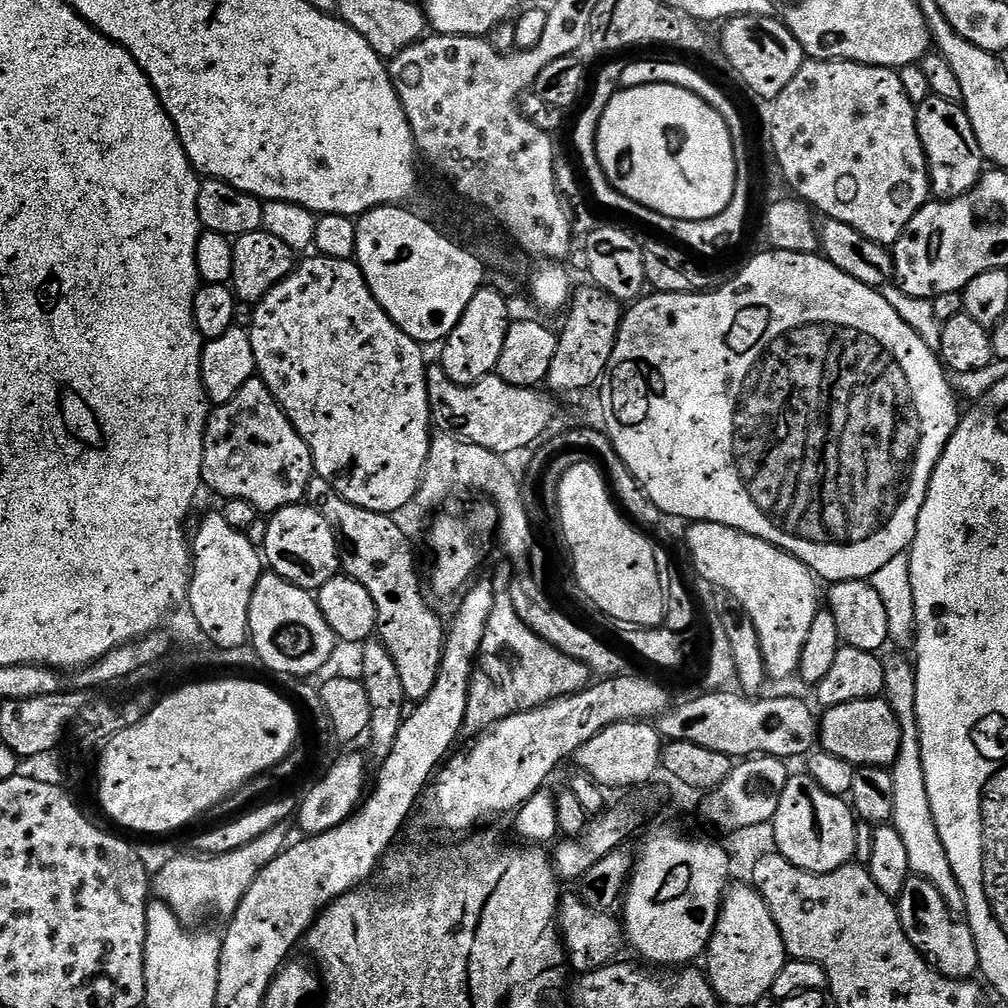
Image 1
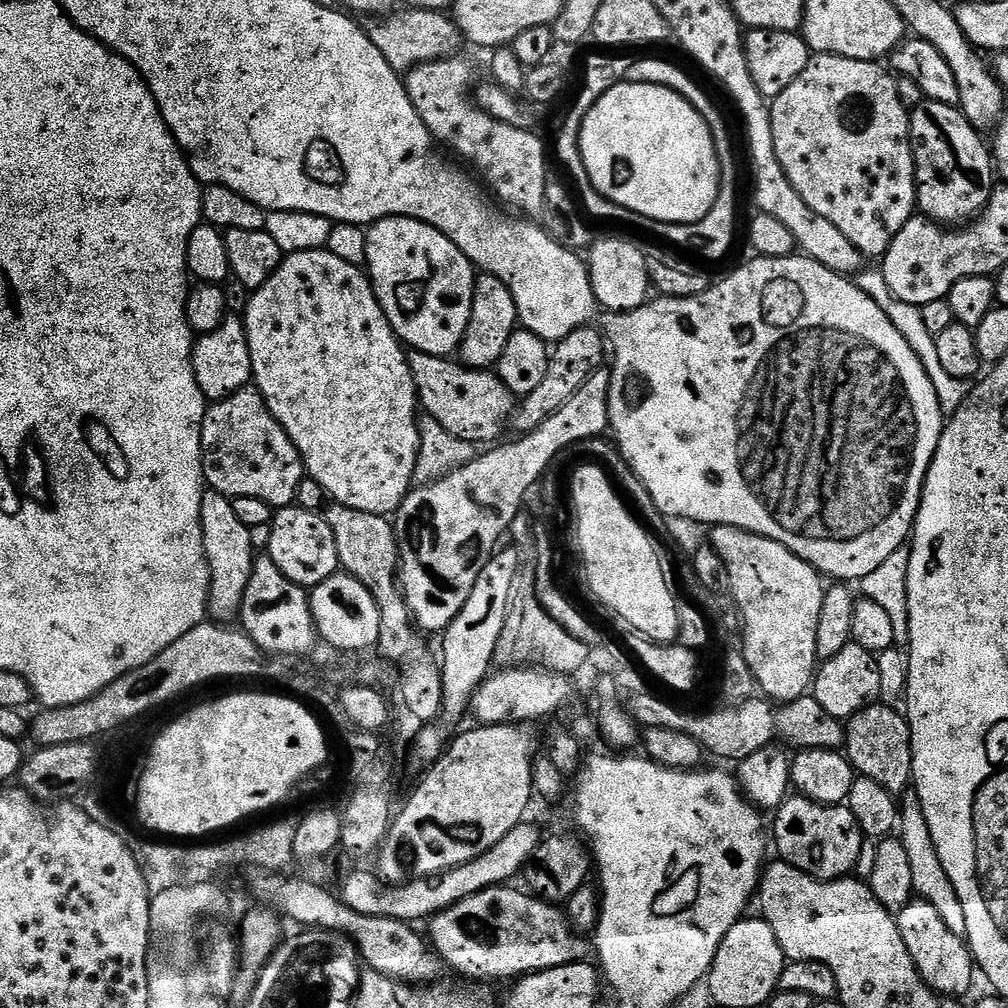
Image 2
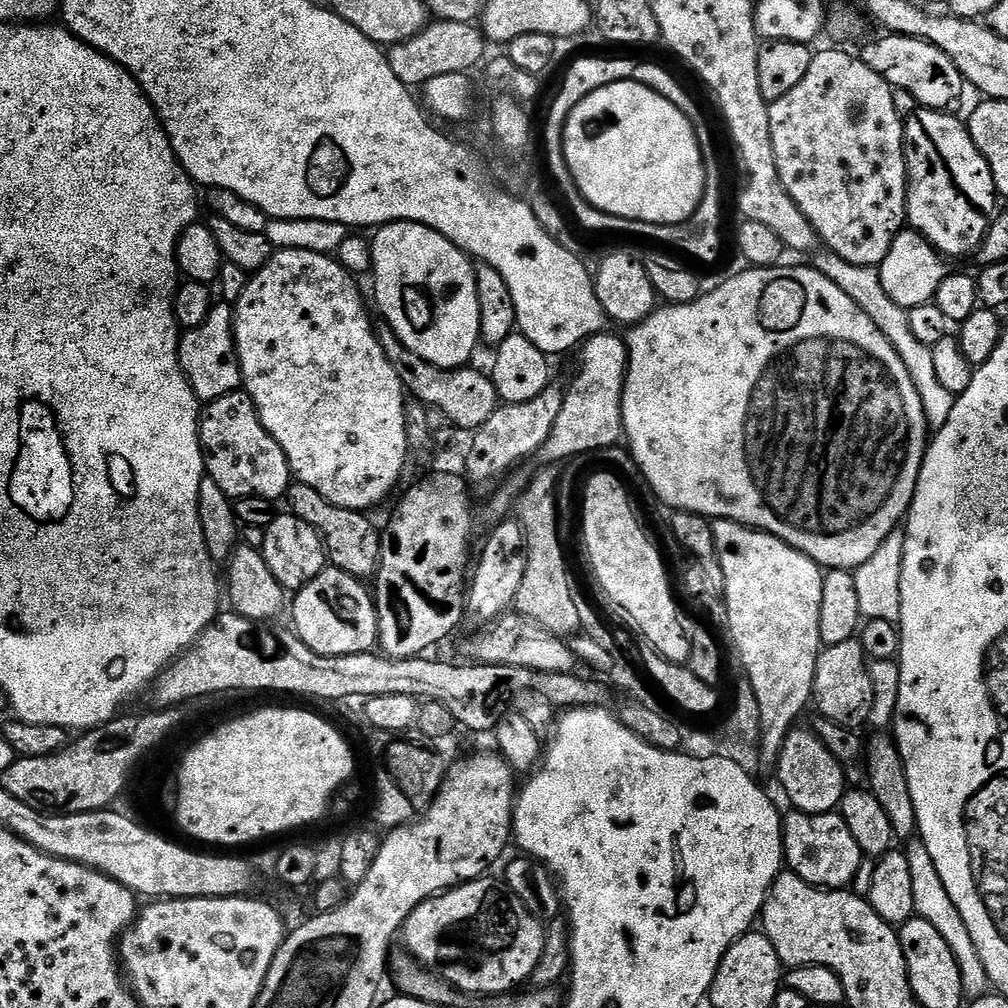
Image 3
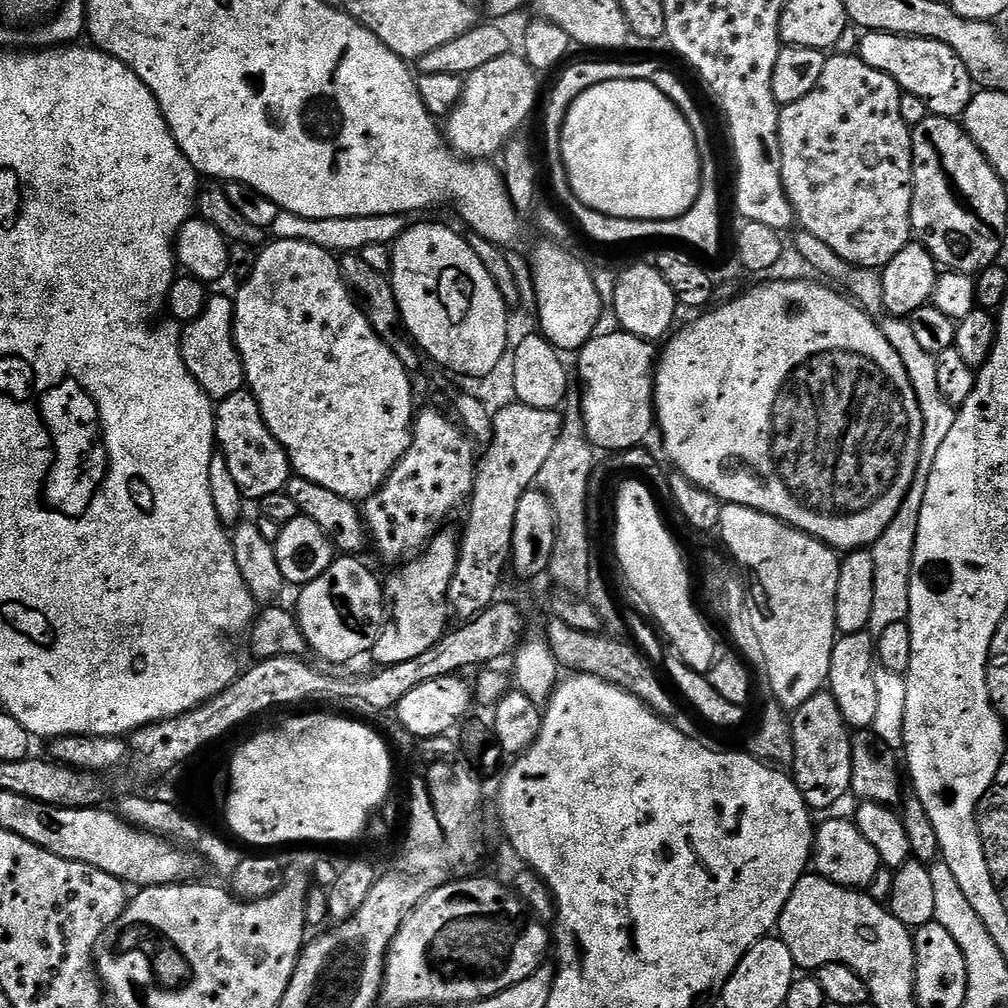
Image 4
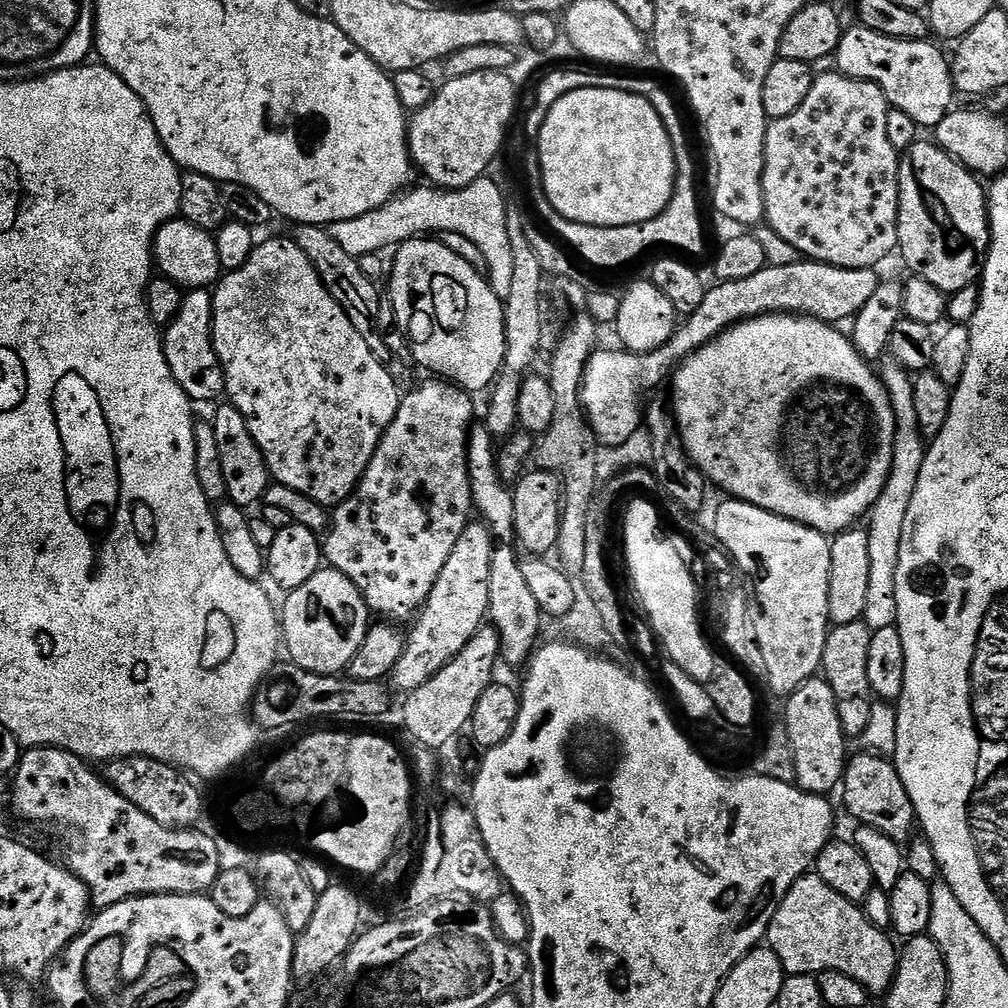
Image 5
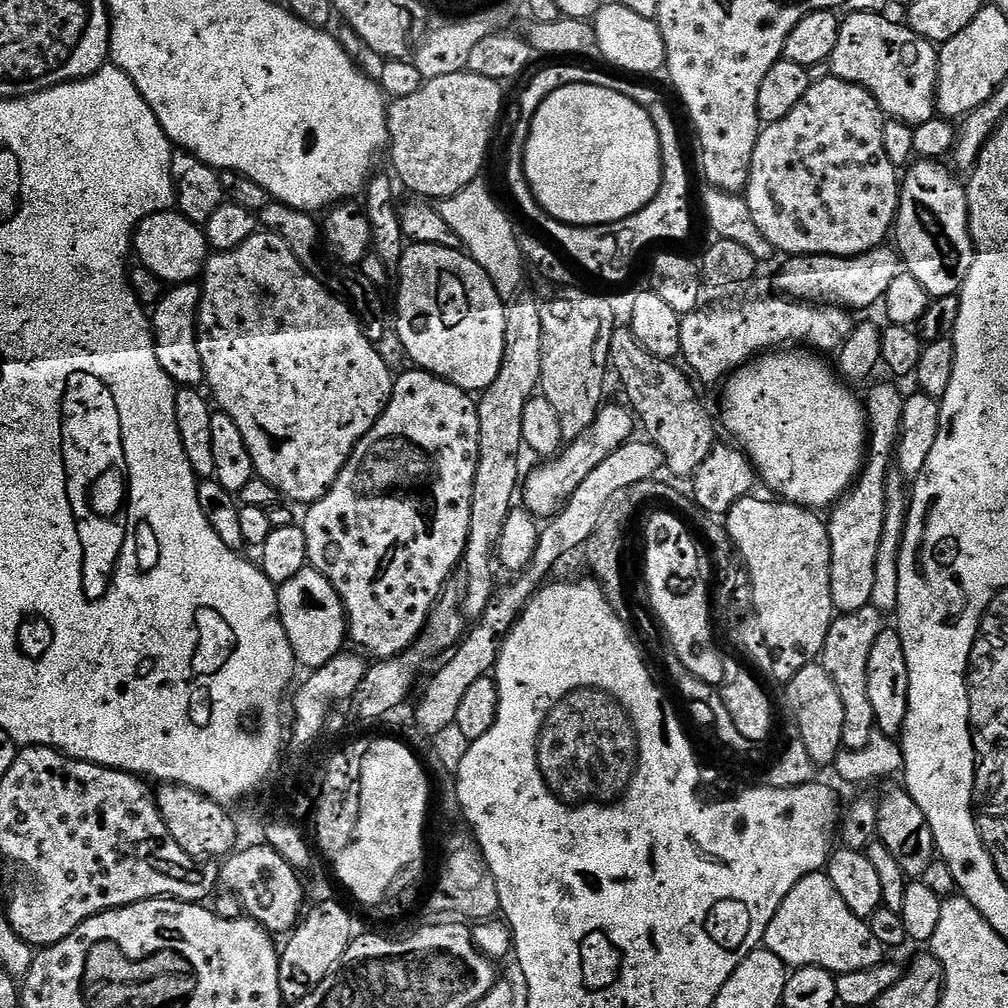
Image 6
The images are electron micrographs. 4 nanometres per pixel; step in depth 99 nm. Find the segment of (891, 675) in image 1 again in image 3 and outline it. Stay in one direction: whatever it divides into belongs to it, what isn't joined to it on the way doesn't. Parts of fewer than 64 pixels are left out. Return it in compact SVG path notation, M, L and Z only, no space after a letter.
M919 838L913 839L909 844L912 845L906 848L906 855L910 862L910 878L914 885L916 916L930 922L938 930L938 934L946 938L950 950L954 950L954 956L958 958L958 966L962 970L965 993L973 997L985 995L989 991L990 981L982 966L982 958L978 958L974 938L970 938L970 930L966 930L966 922L962 914L958 914L958 906L954 906L950 894L946 894L946 886L942 886L942 878L938 878L938 866L934 866L934 858L930 858L930 850L926 850L924 841Z

